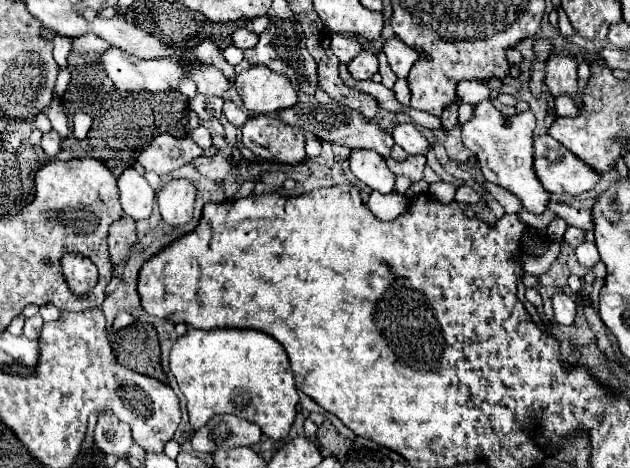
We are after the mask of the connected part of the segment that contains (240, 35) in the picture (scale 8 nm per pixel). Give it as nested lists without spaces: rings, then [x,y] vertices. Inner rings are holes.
[[[238,28],[234,34],[232,34],[232,42],[236,48],[240,50],[248,50],[248,48],[254,48],[258,44],[258,36],[246,28]]]

